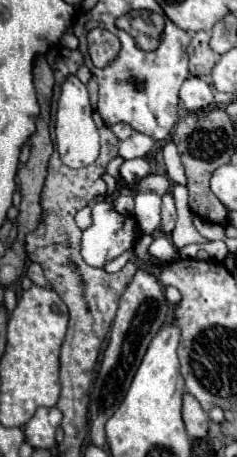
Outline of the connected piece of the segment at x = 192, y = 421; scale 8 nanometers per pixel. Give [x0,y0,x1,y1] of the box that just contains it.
[183,393,207,439]

